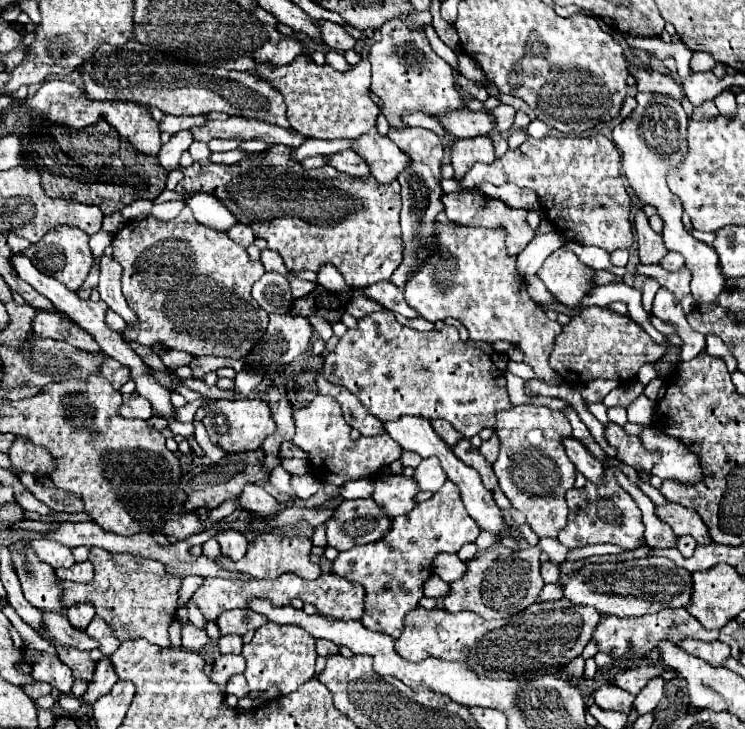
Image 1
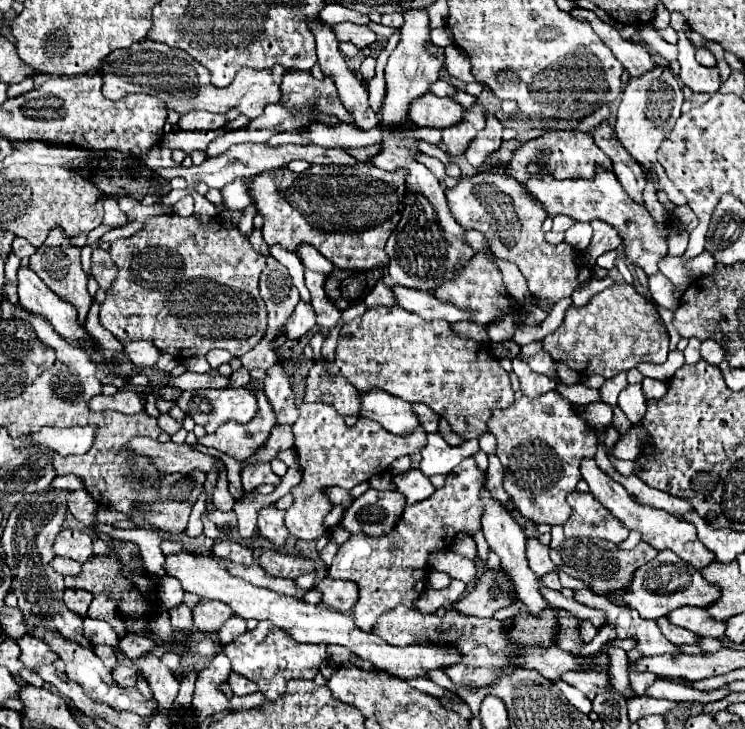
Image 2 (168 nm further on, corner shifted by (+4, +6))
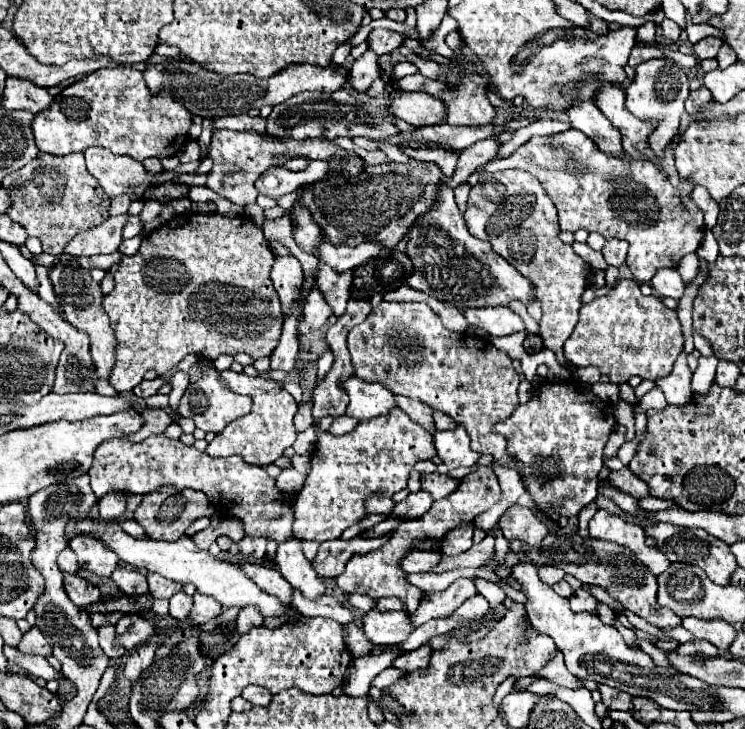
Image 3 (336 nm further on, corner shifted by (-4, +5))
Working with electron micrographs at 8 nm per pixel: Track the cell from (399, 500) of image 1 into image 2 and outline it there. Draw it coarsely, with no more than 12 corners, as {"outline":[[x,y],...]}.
{"outline":[[418,468],[394,476],[408,504],[430,498],[436,490]]}

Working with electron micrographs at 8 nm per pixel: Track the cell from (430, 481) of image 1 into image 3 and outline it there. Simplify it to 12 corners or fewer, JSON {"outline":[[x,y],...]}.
{"outline":[[464,427],[436,431],[438,457],[448,469],[474,467],[472,451]]}

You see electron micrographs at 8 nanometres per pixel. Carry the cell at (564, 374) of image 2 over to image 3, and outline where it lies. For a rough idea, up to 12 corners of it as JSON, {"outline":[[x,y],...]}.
{"outline":[[498,171],[464,219],[534,283],[540,337],[562,345],[592,269],[558,239],[538,179]]}

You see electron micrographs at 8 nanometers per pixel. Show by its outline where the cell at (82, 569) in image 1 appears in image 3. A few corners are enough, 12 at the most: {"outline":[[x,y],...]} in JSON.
{"outline":[[70,547],[58,555],[62,573],[76,573],[78,561]]}

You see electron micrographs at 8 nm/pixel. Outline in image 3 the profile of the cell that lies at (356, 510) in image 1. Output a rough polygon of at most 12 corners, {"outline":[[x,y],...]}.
{"outline":[[426,491],[410,493],[394,503],[388,517],[418,519],[432,505]]}

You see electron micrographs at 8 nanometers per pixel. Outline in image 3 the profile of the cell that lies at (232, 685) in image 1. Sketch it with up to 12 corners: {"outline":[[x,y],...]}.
{"outline":[[248,685],[242,697],[252,705],[266,707],[270,691],[260,685]]}

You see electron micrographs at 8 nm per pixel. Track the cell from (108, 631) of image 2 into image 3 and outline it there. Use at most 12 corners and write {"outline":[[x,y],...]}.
{"outline":[[138,615],[116,623],[118,643],[132,651],[154,633],[154,623]]}

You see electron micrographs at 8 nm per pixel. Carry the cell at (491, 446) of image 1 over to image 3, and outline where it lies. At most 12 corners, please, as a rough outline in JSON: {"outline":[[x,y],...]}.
{"outline":[[488,533],[466,553],[440,561],[434,571],[480,569],[494,555],[496,535]]}

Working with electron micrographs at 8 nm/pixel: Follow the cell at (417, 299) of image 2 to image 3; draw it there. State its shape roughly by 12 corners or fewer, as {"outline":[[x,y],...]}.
{"outline":[[508,307],[462,309],[464,319],[488,335],[524,329]]}

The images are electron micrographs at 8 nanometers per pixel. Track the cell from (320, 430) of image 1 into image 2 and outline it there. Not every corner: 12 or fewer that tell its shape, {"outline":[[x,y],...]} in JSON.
{"outline":[[300,406],[292,426],[302,482],[284,524],[326,532],[330,488],[350,490],[426,446],[332,406]]}

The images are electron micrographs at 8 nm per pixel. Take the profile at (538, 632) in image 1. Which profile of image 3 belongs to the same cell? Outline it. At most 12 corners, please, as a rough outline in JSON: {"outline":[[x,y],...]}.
{"outline":[[368,611],[362,625],[374,645],[398,645],[414,623],[406,611]]}

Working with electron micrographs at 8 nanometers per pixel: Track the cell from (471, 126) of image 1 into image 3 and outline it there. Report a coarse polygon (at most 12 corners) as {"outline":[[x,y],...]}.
{"outline":[[396,95],[390,111],[414,127],[446,121],[442,99]]}

